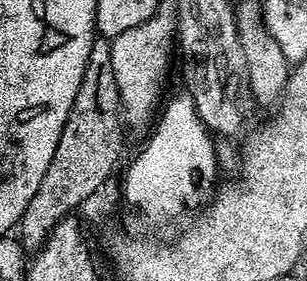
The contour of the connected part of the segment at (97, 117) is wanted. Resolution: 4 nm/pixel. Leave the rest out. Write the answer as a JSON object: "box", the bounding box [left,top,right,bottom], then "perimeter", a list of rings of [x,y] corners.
{"box":[16,36,123,251],"perimeter":[[[98,36],[92,44],[92,52],[88,52],[80,92],[76,92],[72,112],[68,112],[68,120],[64,120],[64,132],[60,132],[60,144],[56,144],[52,164],[48,164],[40,188],[36,188],[32,200],[28,200],[28,208],[24,208],[24,216],[16,227],[23,250],[38,251],[48,240],[52,228],[56,228],[60,220],[71,217],[88,195],[112,177],[122,154],[122,128],[123,110],[112,68],[112,48],[107,39]]]}

